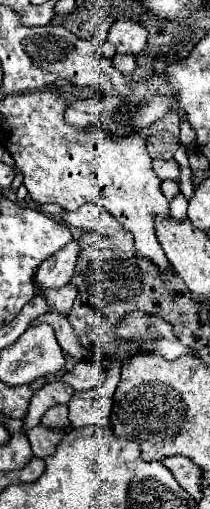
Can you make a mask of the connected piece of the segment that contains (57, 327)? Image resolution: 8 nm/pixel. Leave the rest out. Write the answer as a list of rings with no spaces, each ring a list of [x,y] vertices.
[[[48,312],[48,314],[44,314],[44,318],[36,318],[36,322],[32,322],[32,326],[40,326],[40,324],[48,324],[48,326],[54,328],[54,334],[58,338],[58,344],[60,344],[60,348],[64,352],[68,352],[70,356],[74,356],[78,360],[82,360],[82,358],[88,356],[88,352],[78,342],[72,326],[68,324],[66,316],[56,314],[56,312]]]

